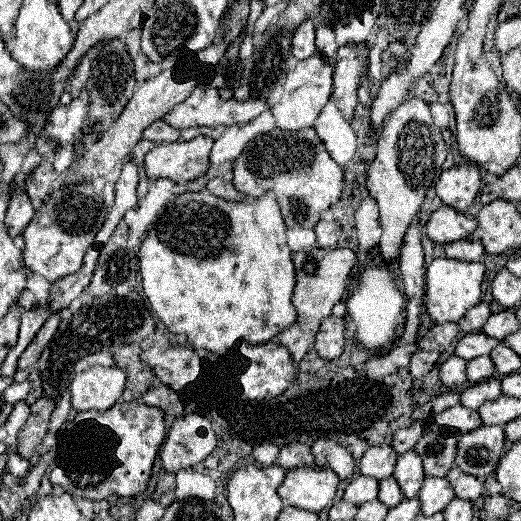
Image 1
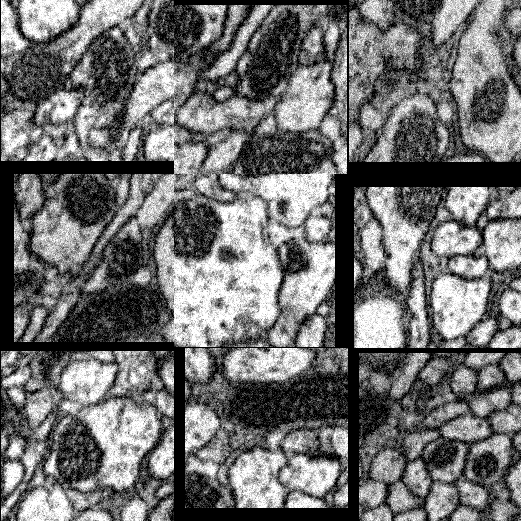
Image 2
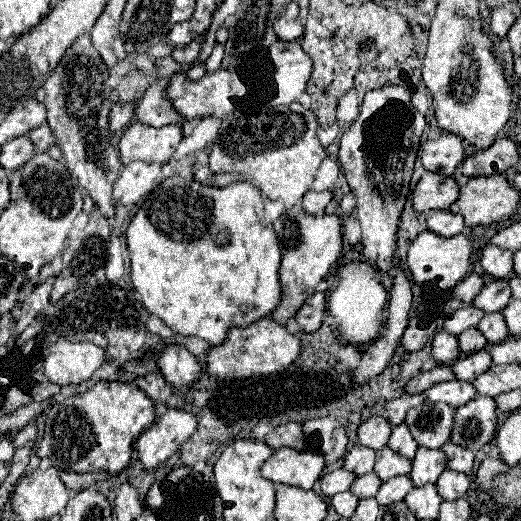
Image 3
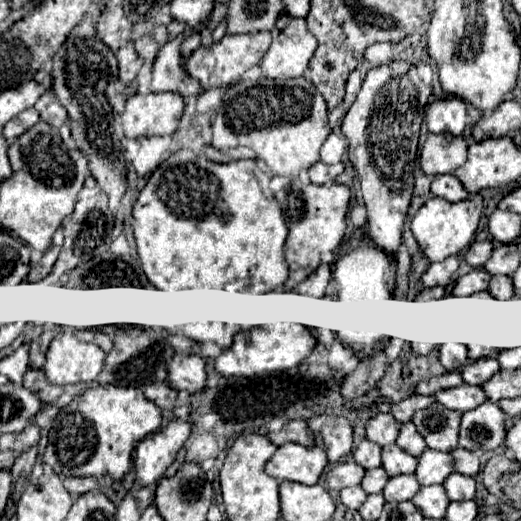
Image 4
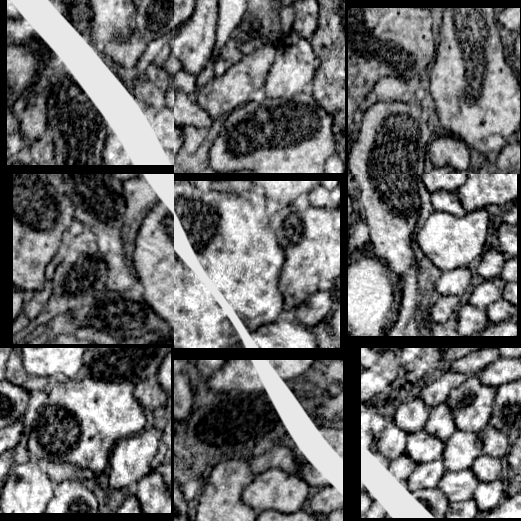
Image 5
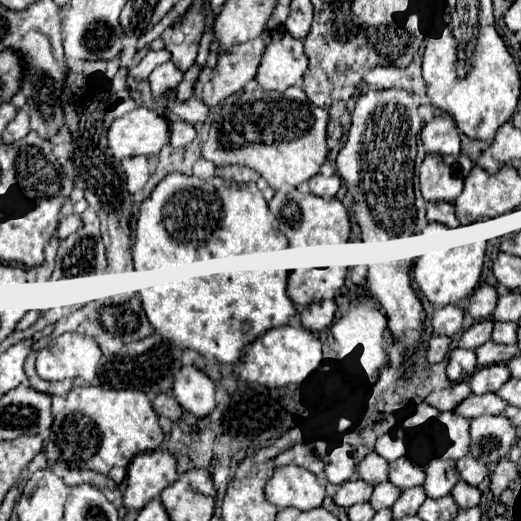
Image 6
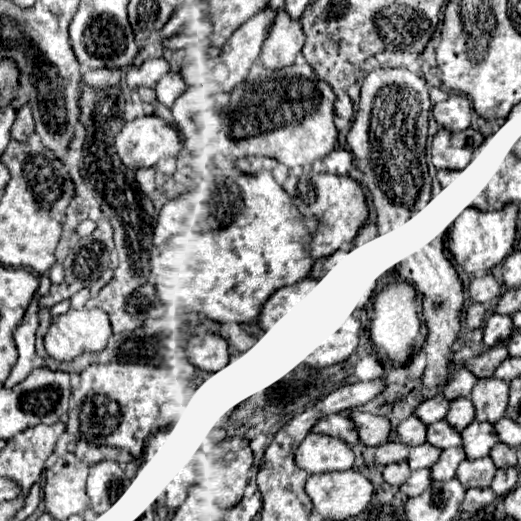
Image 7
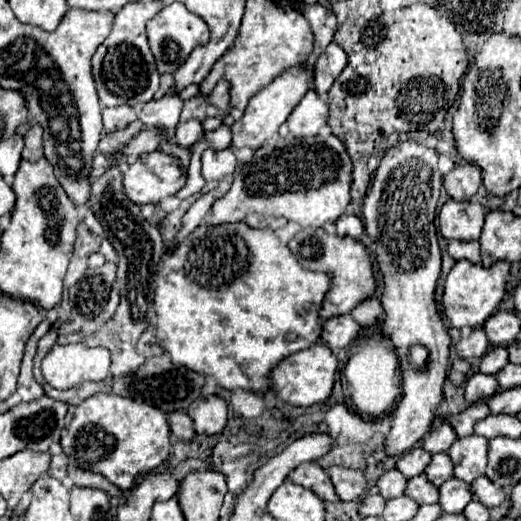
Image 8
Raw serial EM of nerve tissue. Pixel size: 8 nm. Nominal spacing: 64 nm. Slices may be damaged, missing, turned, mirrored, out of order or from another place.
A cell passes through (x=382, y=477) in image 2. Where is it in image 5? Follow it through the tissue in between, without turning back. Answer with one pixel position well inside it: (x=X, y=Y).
(x=411, y=417)

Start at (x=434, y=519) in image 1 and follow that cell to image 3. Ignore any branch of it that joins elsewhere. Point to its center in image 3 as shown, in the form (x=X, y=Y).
(x=424, y=502)

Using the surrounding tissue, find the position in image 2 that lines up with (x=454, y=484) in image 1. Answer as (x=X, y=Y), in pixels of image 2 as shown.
(x=457, y=491)

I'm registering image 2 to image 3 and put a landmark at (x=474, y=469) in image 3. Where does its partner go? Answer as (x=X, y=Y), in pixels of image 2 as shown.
(x=491, y=506)

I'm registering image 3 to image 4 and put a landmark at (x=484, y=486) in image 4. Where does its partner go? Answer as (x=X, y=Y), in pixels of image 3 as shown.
(x=481, y=483)

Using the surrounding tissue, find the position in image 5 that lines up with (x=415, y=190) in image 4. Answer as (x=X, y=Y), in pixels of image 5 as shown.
(x=416, y=204)

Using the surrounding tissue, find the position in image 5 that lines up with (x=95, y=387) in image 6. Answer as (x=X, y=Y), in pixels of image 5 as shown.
(x=78, y=379)

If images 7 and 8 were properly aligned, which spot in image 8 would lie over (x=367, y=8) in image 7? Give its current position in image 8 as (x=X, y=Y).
(x=391, y=81)

